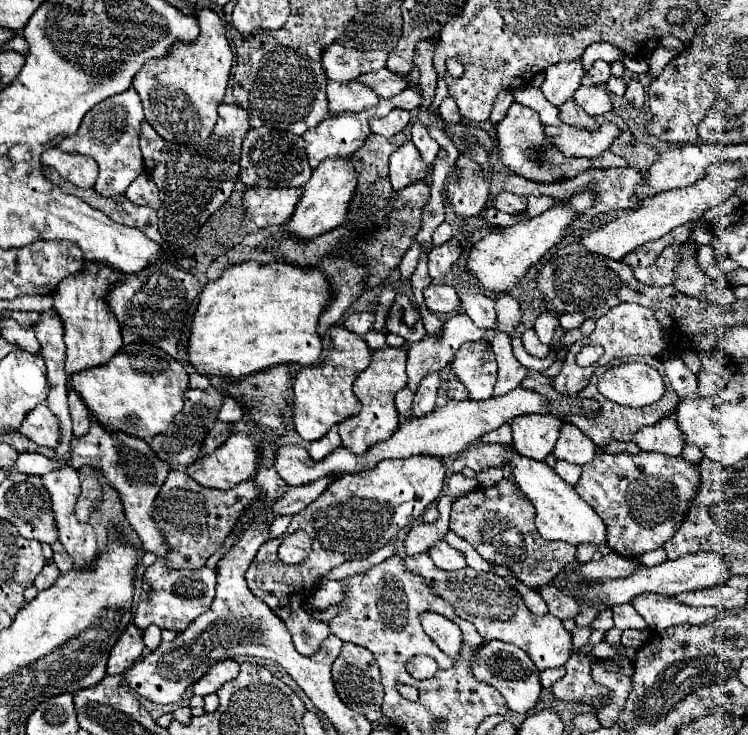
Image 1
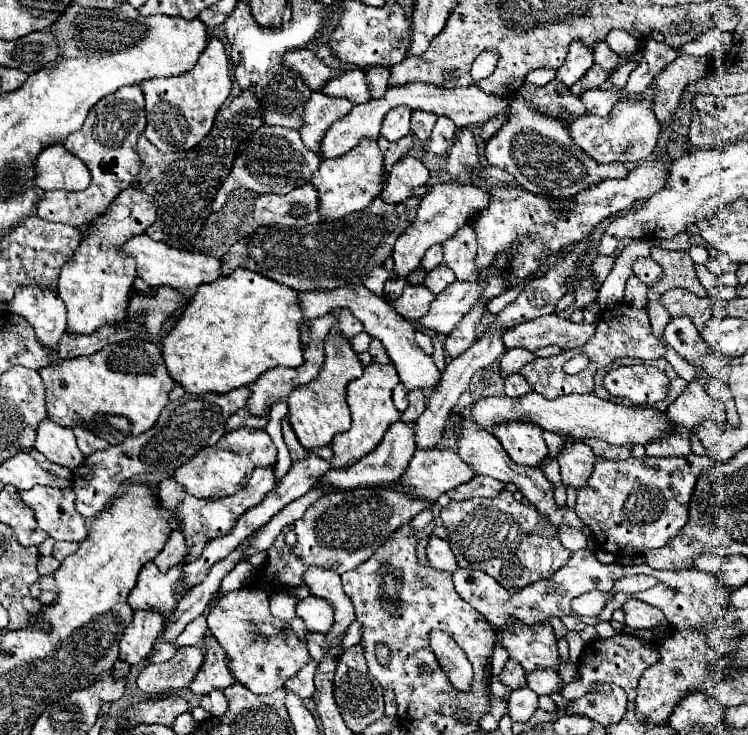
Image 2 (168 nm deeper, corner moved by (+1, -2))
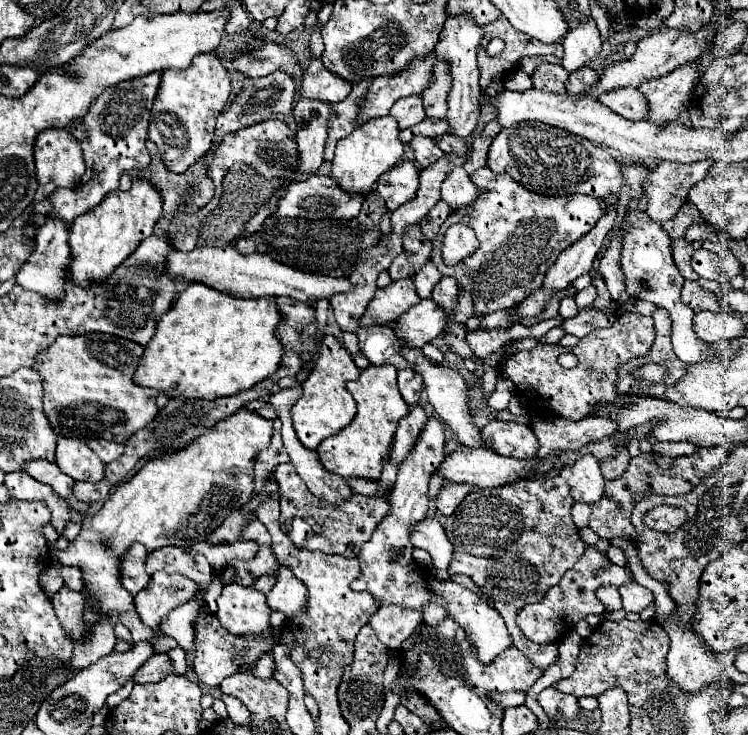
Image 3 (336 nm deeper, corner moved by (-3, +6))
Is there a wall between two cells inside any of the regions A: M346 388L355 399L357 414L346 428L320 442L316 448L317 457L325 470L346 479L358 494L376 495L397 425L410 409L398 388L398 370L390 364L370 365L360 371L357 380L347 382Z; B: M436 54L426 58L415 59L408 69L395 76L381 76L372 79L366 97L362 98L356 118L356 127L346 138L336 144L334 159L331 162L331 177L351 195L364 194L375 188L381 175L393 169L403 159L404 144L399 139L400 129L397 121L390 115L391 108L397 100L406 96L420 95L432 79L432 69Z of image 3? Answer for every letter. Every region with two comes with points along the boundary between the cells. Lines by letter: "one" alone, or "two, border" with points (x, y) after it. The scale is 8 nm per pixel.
A: two, border (346, 479), (360, 478), (379, 481)
B: two, border (389, 115), (372, 117), (356, 125)

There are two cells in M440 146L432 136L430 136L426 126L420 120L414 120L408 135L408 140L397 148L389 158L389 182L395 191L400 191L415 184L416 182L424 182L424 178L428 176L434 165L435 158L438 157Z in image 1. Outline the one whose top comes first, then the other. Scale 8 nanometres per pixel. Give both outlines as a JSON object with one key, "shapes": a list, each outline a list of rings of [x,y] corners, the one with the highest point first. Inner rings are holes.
{"shapes":[[[[417,119],[412,122],[408,140],[413,142],[418,152],[420,152],[422,159],[424,159],[425,165],[428,166],[428,169],[431,169],[432,165],[434,165],[435,158],[438,157],[440,146],[430,136],[428,130],[426,130],[426,126],[420,120]]],[[[409,140],[389,158],[389,182],[395,191],[403,190],[416,182],[421,184],[430,171],[416,146]]]]}

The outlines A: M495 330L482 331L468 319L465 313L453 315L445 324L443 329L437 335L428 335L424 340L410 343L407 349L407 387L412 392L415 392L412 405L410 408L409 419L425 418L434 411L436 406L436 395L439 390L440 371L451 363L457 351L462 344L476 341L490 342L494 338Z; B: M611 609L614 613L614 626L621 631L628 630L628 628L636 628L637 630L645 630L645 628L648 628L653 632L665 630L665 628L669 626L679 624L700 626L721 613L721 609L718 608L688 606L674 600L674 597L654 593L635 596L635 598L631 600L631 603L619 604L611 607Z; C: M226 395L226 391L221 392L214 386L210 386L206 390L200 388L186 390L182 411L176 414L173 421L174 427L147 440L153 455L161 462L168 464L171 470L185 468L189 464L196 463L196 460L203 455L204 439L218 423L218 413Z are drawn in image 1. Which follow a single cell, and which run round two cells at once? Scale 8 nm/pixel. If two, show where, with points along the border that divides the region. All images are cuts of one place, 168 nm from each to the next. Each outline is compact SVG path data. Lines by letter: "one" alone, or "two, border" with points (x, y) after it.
A: two, border (439, 371), (428, 373), (419, 382), (415, 393)
B: two, border (631, 602), (631, 606), (644, 620), (647, 627)
C: one

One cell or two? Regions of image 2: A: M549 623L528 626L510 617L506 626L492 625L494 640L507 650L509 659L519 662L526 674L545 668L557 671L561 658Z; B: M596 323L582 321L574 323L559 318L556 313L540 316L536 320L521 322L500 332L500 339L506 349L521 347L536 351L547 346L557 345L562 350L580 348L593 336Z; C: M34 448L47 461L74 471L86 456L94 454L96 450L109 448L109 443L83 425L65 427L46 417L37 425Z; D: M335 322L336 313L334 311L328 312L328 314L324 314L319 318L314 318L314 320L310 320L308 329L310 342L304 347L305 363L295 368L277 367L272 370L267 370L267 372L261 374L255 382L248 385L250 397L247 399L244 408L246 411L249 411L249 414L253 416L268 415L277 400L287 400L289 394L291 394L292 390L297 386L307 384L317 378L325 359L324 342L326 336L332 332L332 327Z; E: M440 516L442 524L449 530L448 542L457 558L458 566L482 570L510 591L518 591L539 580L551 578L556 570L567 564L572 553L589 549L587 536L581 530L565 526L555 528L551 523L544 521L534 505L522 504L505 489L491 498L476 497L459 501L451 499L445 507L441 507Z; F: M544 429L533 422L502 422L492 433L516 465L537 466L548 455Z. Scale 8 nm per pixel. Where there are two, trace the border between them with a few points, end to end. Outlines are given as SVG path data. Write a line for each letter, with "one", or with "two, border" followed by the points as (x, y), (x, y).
A: one
B: one
C: two, border (72, 427), (76, 446), (85, 456)
D: one
E: two, border (558, 529), (558, 538), (571, 553)
F: one

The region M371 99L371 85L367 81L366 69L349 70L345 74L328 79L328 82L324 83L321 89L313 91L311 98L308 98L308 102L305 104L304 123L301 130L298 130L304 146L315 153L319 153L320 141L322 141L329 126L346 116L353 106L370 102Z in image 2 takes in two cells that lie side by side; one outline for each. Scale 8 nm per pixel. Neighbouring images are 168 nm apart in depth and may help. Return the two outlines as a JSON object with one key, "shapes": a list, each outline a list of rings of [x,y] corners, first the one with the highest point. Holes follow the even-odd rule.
{"shapes":[[[[355,69],[328,79],[321,87],[328,97],[343,97],[355,105],[371,101],[371,85],[367,81],[366,69]]],[[[322,89],[313,91],[304,107],[303,126],[299,135],[304,146],[315,153],[319,153],[320,141],[331,124],[346,116],[355,103],[343,97],[328,97]]]]}

